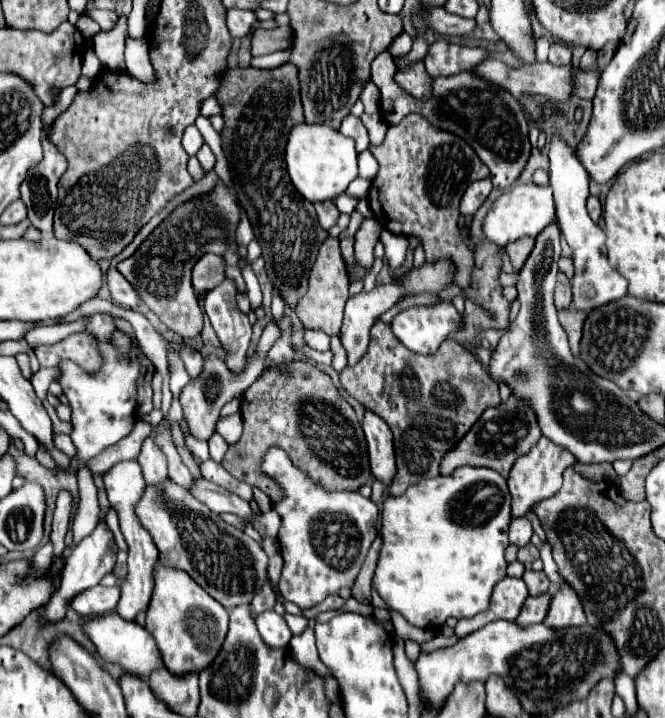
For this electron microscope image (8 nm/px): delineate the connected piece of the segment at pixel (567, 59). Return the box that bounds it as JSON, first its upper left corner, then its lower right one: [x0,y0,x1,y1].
[548,41,572,67]

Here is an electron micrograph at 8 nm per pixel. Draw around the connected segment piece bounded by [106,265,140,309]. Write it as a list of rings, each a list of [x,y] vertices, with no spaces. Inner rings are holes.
[[[112,265],[106,273],[106,283],[108,283],[108,289],[110,289],[110,295],[112,295],[112,301],[122,305],[122,307],[136,307],[140,303],[138,299],[138,293],[134,291],[134,287],[118,273],[118,269]]]

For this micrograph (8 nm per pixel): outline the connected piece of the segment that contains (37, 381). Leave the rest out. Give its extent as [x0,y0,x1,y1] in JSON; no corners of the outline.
[30,366,59,400]

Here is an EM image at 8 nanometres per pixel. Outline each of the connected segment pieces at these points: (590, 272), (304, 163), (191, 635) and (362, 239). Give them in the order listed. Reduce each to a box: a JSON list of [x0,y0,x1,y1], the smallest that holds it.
[[550,135,628,311],[286,123,358,203],[146,559,228,675],[356,217,382,267]]

